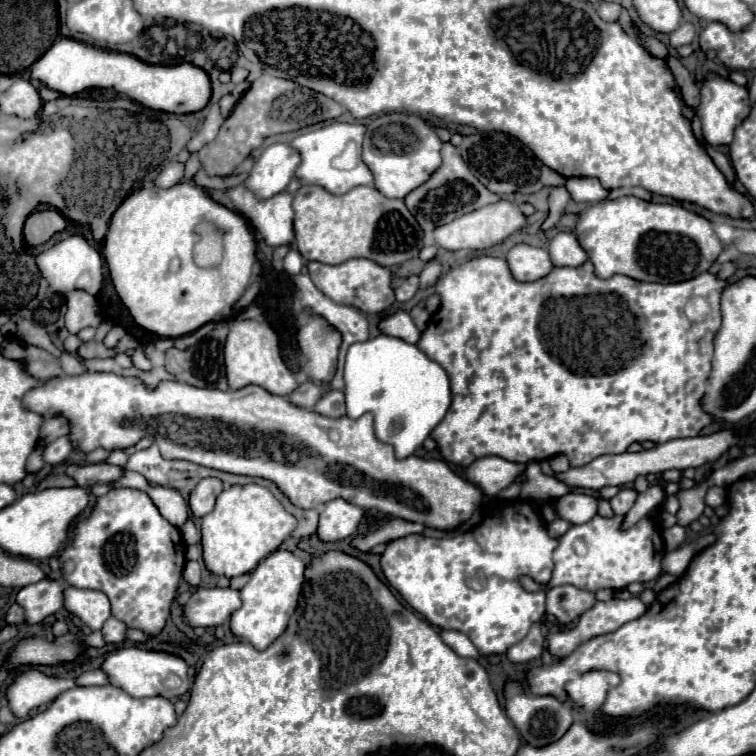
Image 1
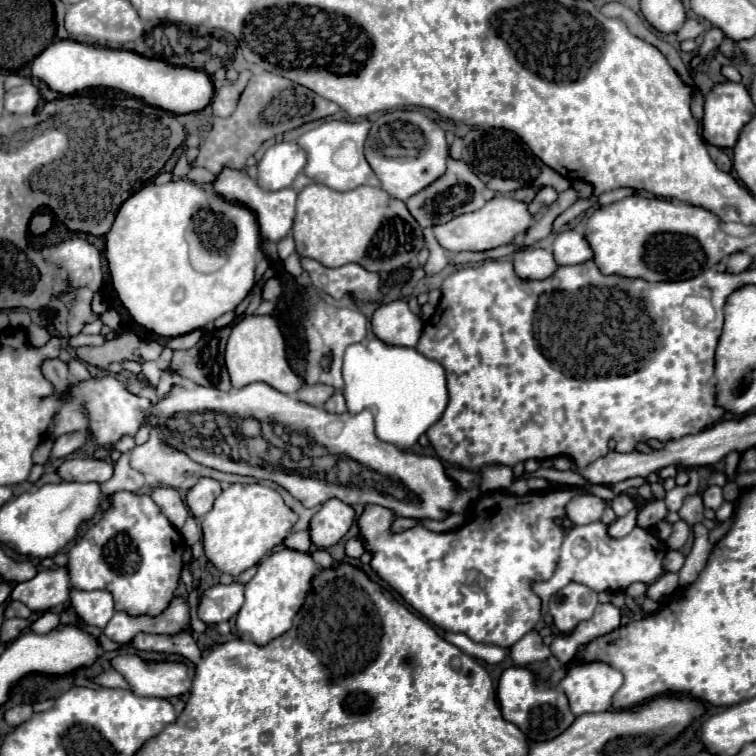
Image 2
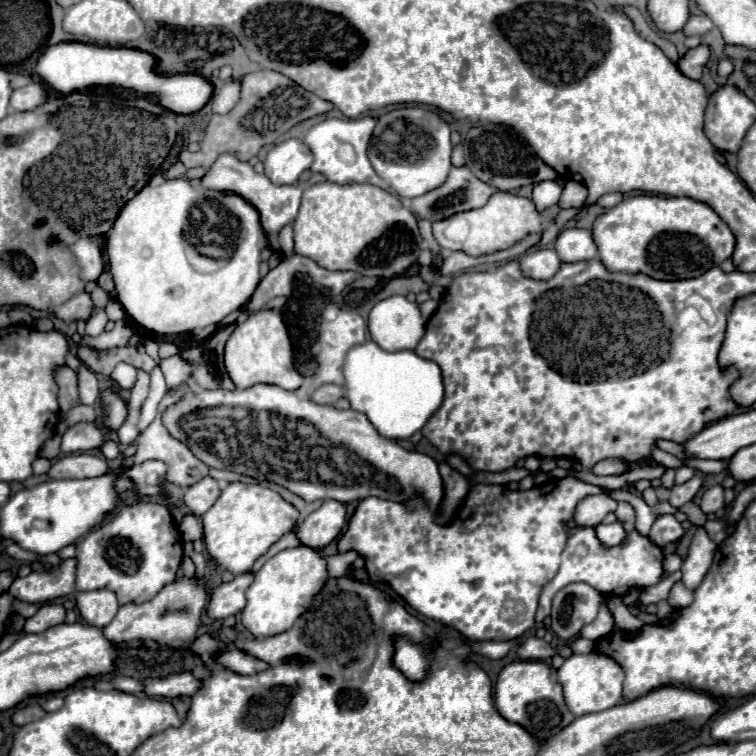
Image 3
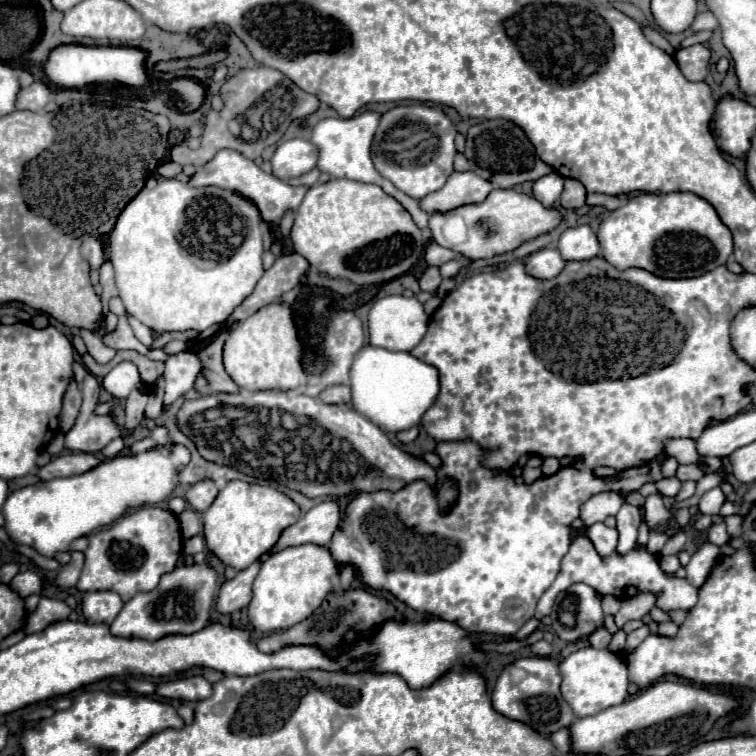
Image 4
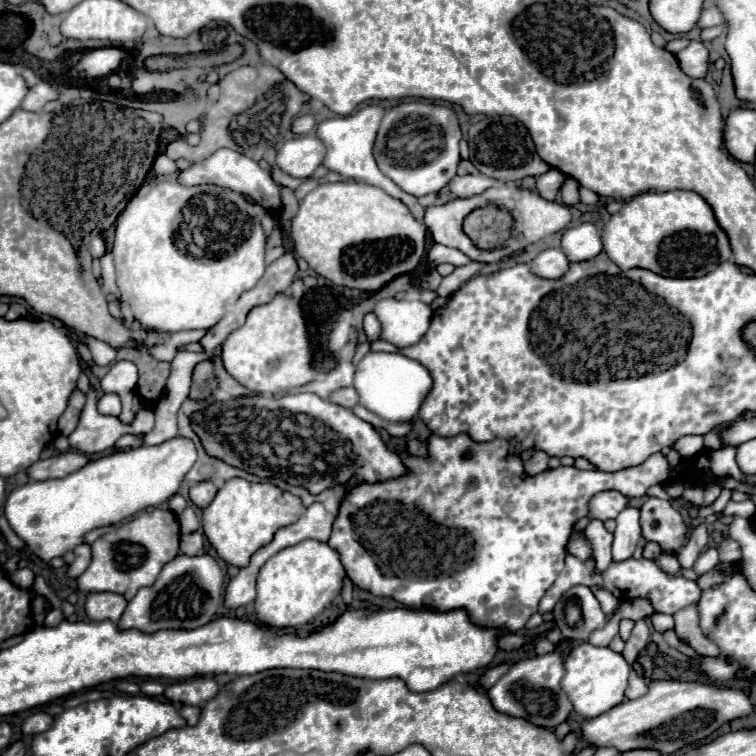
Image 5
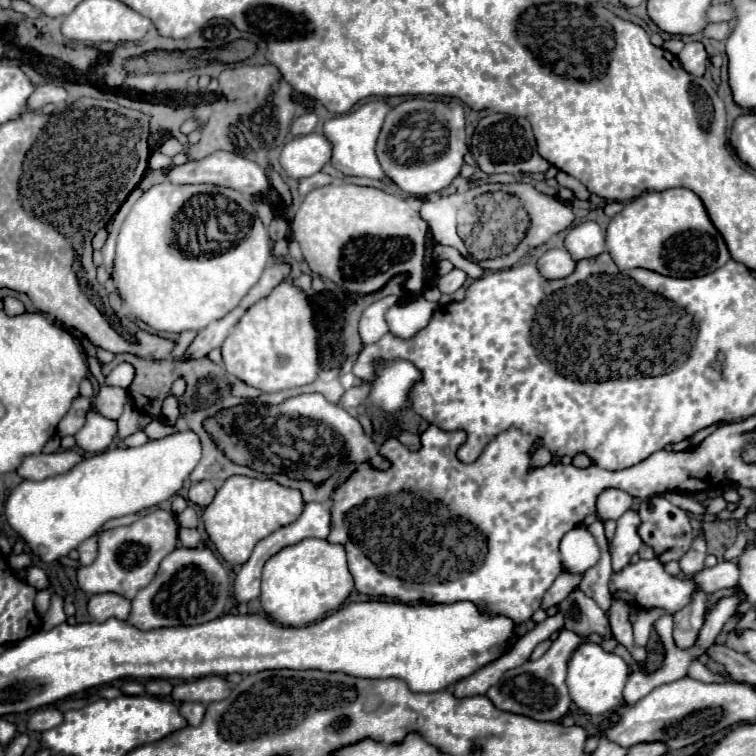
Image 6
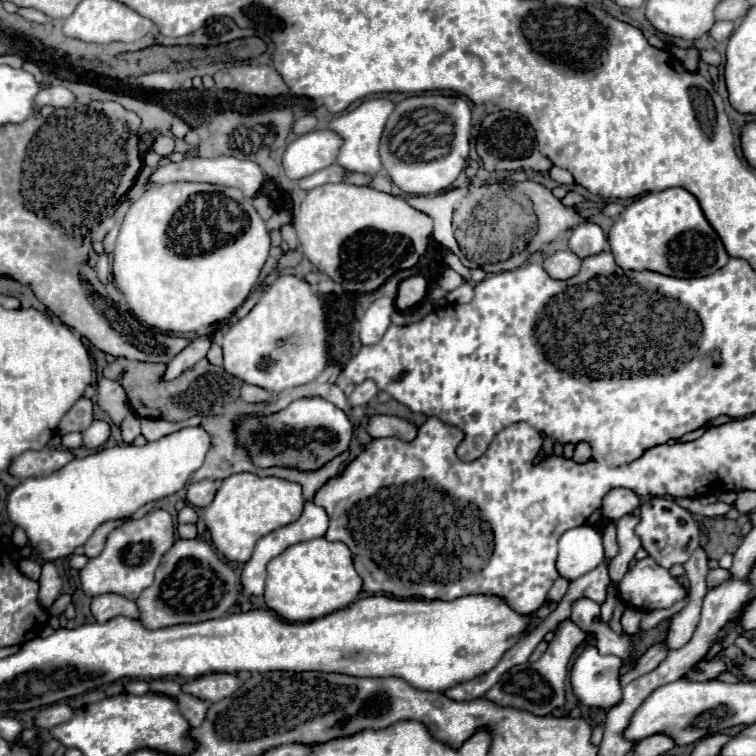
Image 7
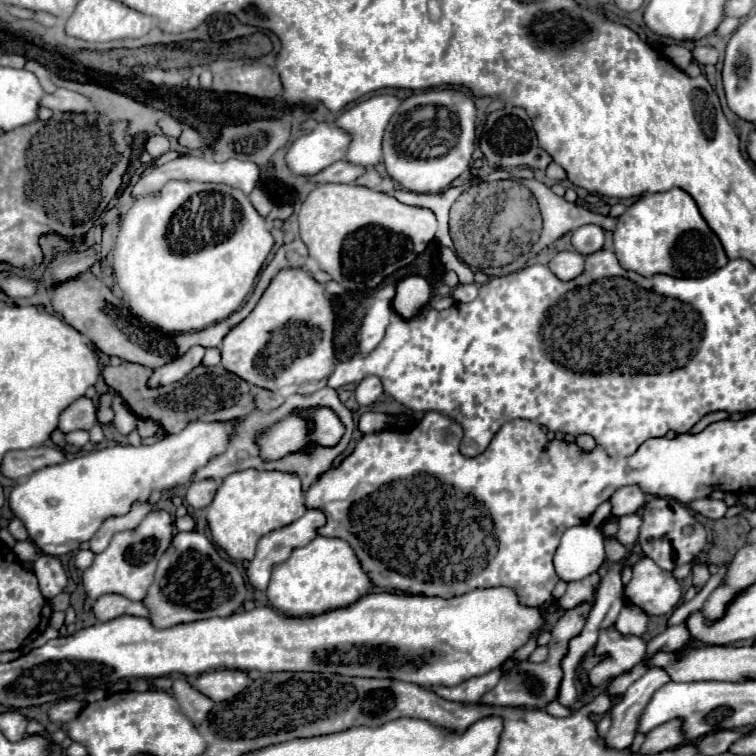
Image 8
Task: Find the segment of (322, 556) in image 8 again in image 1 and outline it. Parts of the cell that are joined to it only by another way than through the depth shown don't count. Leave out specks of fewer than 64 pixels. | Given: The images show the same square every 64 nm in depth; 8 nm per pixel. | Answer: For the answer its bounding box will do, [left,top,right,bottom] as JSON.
[230,550,304,650]

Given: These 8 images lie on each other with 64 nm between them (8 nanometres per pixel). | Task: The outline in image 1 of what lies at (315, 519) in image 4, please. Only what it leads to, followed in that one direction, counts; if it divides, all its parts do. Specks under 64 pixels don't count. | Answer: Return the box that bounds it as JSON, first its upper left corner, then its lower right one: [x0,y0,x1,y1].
[318,498,366,542]

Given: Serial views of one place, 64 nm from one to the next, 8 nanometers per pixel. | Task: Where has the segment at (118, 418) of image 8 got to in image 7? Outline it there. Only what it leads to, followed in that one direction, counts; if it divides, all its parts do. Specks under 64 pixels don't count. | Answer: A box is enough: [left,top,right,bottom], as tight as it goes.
[98,378,128,426]

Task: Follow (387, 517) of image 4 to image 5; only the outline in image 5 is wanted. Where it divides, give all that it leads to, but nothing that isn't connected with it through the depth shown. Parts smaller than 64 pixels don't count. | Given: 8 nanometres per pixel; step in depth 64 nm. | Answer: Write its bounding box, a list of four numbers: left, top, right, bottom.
[328,434,688,632]

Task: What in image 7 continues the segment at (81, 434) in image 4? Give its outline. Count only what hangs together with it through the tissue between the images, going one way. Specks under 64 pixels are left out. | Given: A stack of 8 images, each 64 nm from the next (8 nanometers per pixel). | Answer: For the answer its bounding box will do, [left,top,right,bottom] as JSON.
[82,420,110,450]

